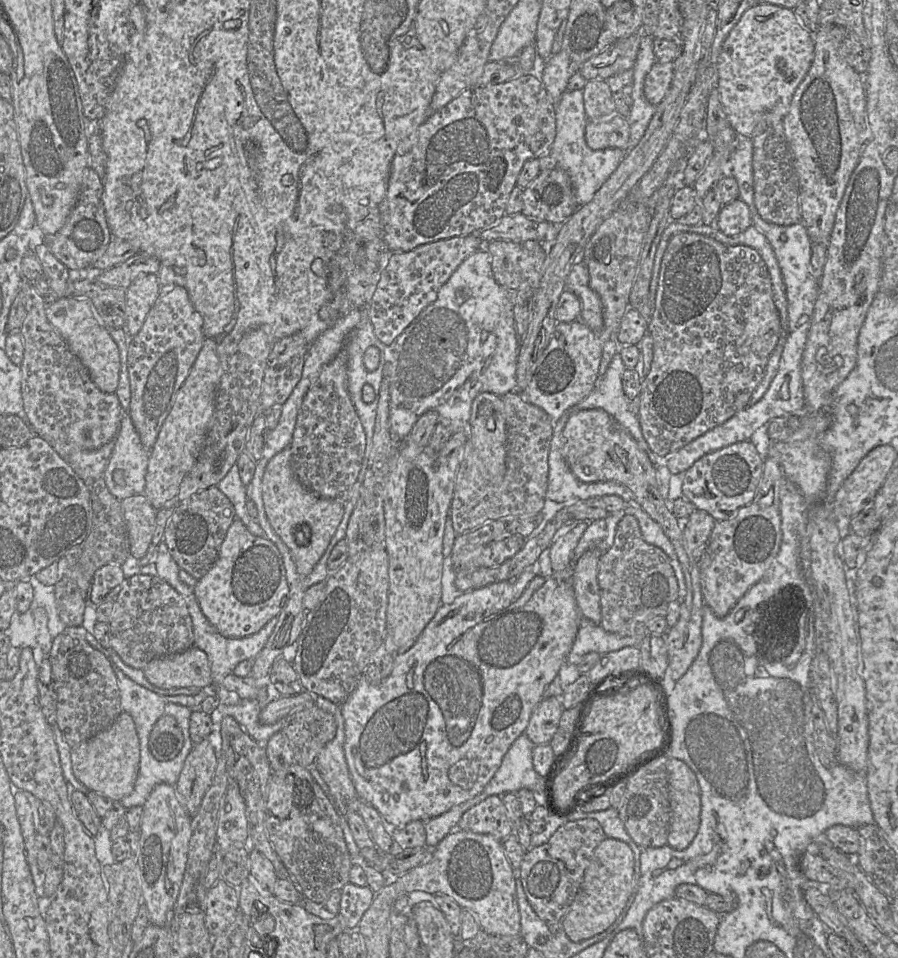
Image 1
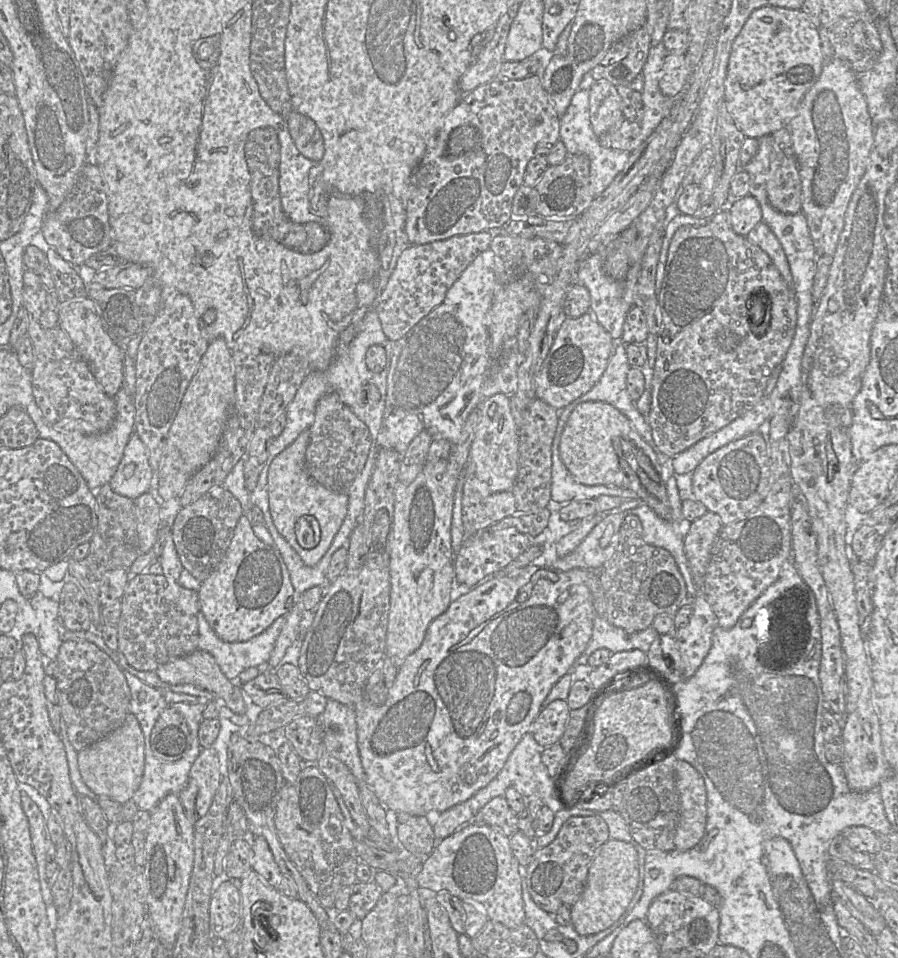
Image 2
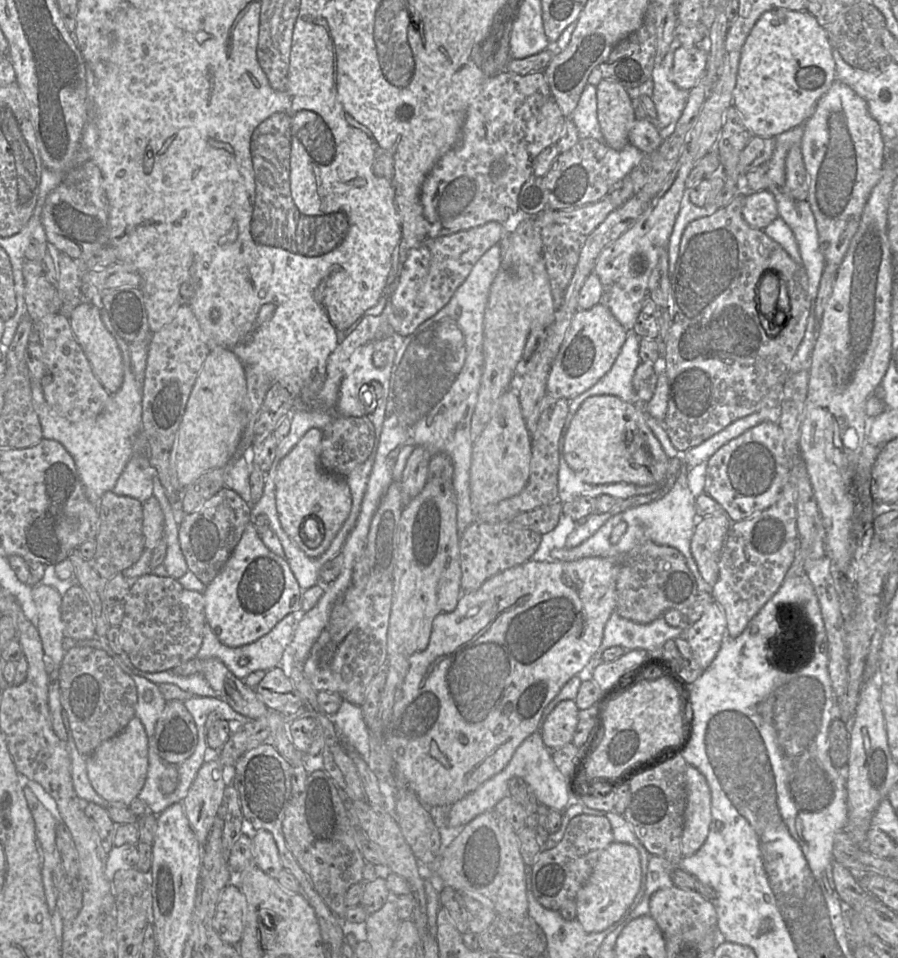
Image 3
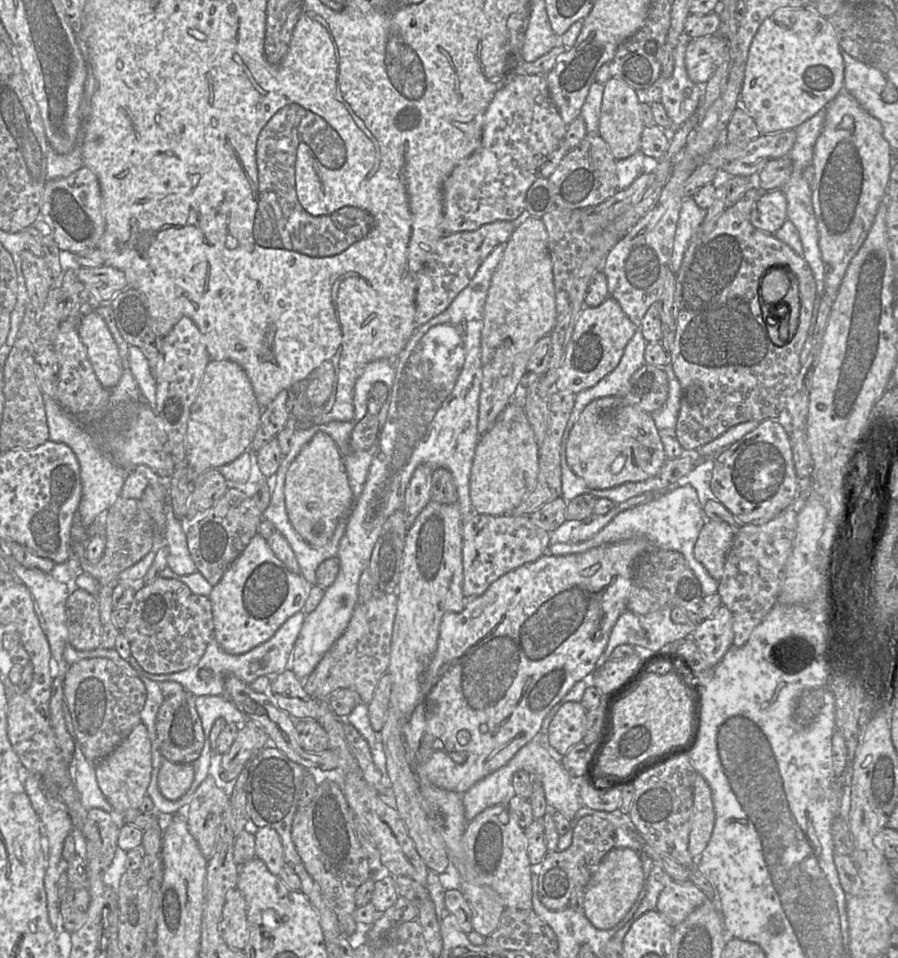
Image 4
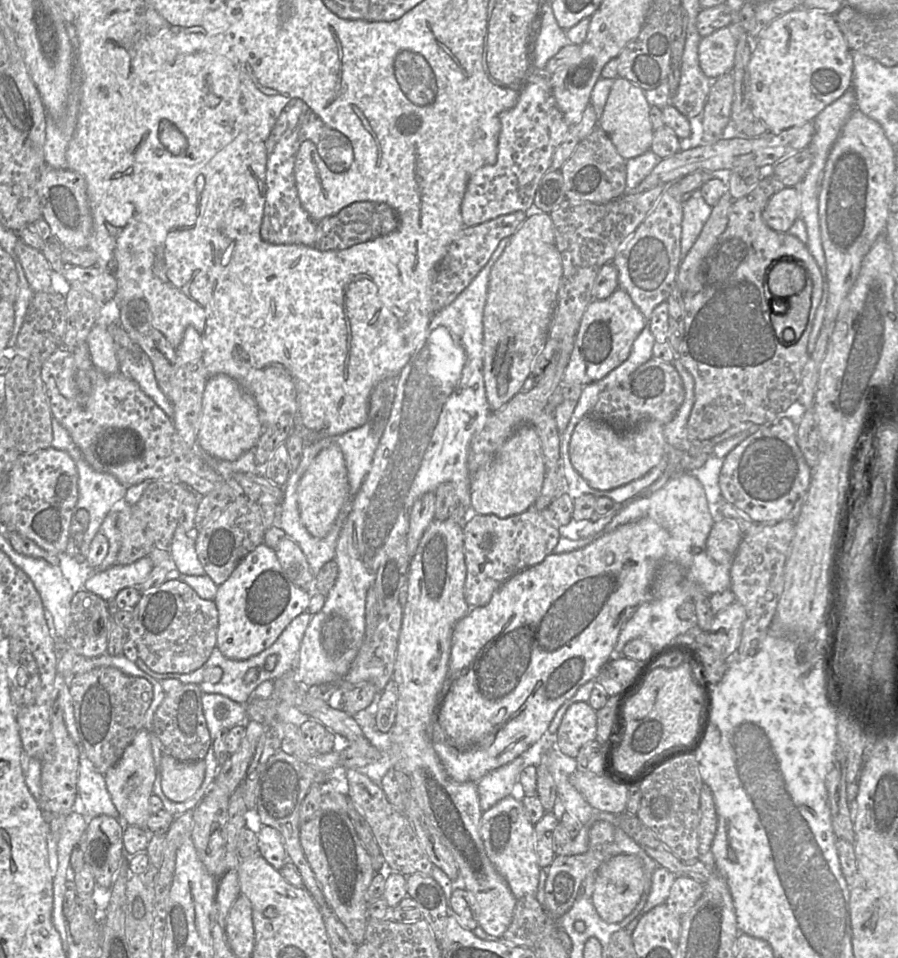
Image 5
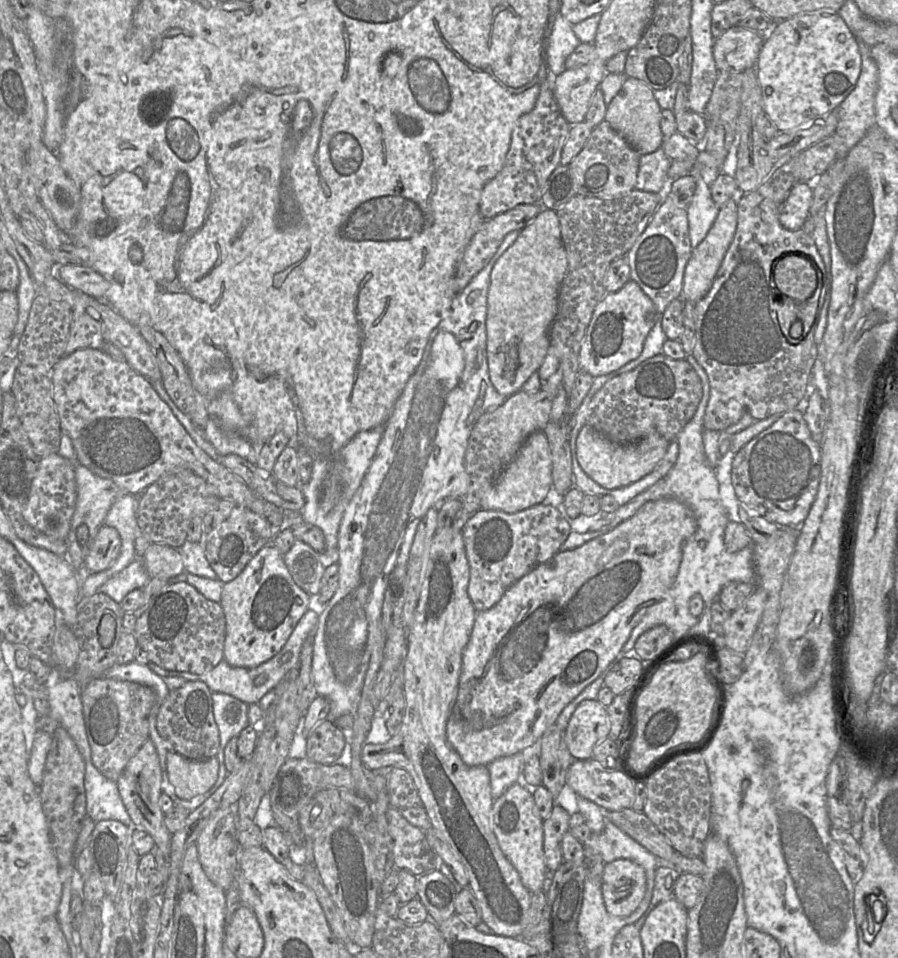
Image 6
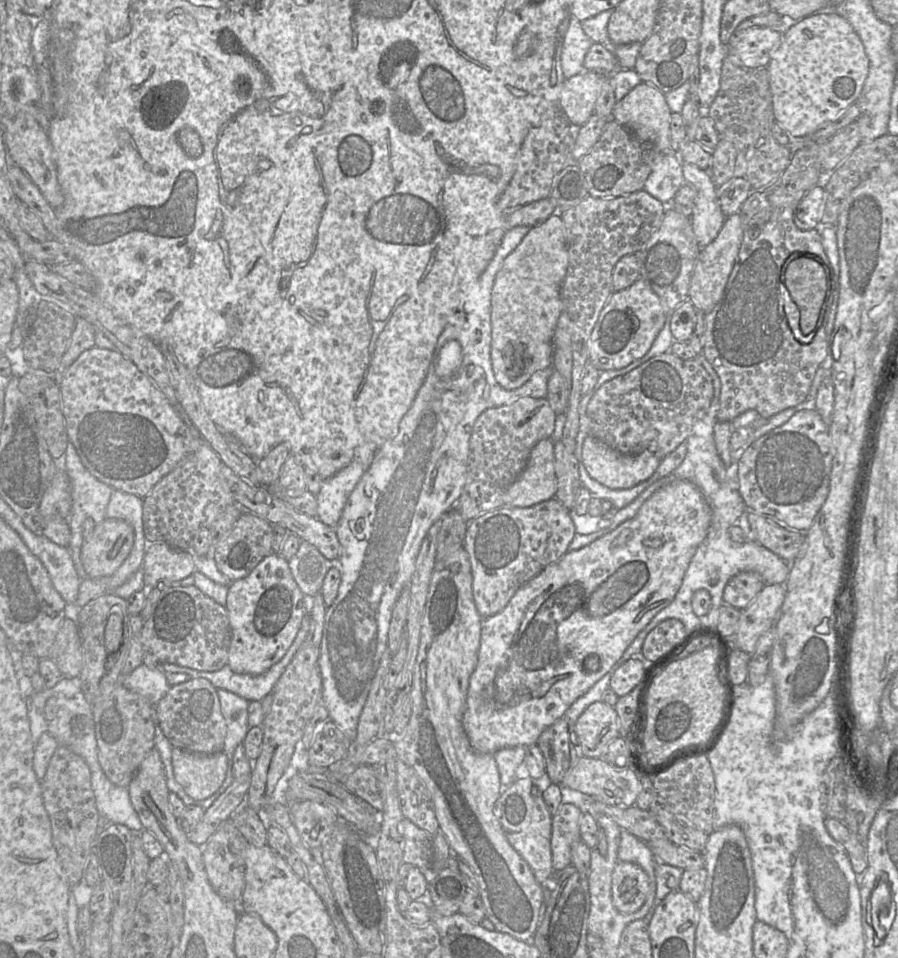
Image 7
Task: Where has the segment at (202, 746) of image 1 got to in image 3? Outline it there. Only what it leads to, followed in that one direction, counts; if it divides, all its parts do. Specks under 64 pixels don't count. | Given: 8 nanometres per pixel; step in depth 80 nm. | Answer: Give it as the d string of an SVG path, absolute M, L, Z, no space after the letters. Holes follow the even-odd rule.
M220 760L205 761L198 770L182 805L198 842L203 844L223 803L228 785L223 780Z

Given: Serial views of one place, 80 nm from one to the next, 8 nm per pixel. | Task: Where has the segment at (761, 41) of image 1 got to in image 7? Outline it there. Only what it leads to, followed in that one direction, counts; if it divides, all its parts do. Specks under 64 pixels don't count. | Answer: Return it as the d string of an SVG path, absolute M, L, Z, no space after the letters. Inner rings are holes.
M813 13L783 32L782 41L766 68L775 122L792 136L802 137L836 119L858 100L868 75L869 60L859 36L846 19L836 13Z

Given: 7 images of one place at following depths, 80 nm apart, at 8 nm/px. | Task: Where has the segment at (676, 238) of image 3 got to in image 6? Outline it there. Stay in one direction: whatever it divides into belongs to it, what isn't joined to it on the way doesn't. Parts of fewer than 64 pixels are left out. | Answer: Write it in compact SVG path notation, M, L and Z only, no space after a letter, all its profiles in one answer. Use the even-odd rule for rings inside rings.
M691 171L689 175L693 176L696 181L695 193L686 209L689 237L694 249L703 241L714 224L719 207L713 201L710 186L705 183L700 171Z

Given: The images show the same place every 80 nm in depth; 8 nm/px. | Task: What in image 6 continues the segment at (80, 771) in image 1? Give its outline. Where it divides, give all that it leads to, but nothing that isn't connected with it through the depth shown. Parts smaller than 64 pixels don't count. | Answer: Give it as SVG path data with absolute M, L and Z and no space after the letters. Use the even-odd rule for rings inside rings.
M148 738L139 751L131 758L117 780L116 784L128 814L131 817L133 827L139 827L147 831L159 848L171 846L172 834L164 824L164 812L161 810L159 799L162 792L162 772L155 746Z

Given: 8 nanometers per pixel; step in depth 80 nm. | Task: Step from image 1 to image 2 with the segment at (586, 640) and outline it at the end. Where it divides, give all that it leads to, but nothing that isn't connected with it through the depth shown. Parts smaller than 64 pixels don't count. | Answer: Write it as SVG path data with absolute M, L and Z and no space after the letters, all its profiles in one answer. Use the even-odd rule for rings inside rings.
M605 616L596 617L591 639L575 664L587 663L589 656L598 649L608 649L612 653L639 649L646 653L658 635L652 626L643 631L629 633L611 625Z

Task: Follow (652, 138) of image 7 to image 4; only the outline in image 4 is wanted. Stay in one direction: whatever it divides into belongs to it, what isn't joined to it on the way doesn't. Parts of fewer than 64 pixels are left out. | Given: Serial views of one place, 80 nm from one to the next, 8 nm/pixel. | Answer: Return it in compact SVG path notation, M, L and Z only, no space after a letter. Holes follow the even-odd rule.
M611 78L604 83L602 106L599 118L599 135L608 144L611 153L618 159L625 159L640 151L640 143L645 124L641 116L641 102L636 90L619 78Z

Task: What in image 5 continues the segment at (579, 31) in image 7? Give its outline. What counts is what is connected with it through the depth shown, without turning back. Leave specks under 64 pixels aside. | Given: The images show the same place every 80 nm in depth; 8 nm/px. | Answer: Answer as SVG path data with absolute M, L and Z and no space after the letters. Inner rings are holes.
M550 8L545 9L542 15L541 30L542 34L536 51L536 66L544 69L548 60L570 42L566 31L558 25Z

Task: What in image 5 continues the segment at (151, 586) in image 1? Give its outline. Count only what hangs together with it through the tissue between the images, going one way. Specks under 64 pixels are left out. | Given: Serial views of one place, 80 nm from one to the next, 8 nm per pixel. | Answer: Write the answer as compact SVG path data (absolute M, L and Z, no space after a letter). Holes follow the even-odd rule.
M168 580L142 594L138 604L132 609L132 621L127 635L135 644L139 659L154 672L188 674L202 667L217 647L218 625L218 610L214 601L202 599L185 582Z

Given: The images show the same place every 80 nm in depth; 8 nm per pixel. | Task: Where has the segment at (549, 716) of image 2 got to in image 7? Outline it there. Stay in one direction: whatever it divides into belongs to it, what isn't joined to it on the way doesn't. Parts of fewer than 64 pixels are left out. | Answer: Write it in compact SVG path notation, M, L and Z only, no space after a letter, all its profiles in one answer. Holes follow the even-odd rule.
M598 701L590 704L574 724L580 755L603 758L608 744L619 737L619 719L613 706Z

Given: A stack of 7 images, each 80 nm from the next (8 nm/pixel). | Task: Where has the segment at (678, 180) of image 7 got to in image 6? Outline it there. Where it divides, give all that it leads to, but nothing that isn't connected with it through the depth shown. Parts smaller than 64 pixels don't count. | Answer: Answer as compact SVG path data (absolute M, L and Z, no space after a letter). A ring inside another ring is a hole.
M661 148L641 155L635 189L658 193L662 200L669 196L673 183L668 177L671 162L672 160Z

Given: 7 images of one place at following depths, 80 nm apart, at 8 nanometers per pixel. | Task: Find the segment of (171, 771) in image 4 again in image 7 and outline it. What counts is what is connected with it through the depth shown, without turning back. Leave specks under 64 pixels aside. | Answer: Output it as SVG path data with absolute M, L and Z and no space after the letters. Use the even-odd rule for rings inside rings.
M173 748L172 766L174 777L184 792L194 800L204 800L221 787L228 762L223 751L198 754Z

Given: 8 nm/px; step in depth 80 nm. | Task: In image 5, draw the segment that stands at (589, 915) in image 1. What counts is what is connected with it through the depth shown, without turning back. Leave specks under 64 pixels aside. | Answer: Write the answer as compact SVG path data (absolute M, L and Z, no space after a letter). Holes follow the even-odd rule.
M619 854L603 863L597 871L591 901L602 920L619 923L637 906L644 886L645 873L641 859L632 854Z

